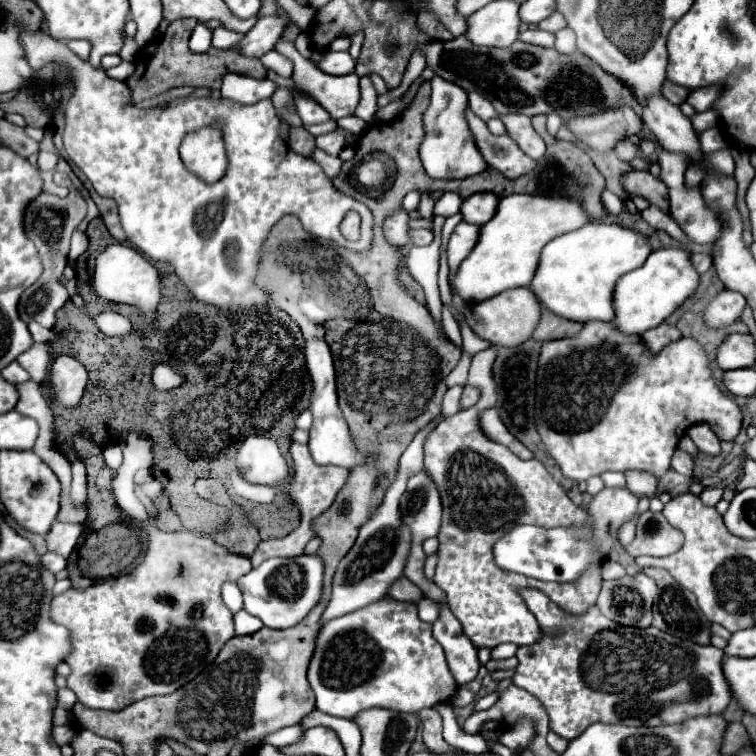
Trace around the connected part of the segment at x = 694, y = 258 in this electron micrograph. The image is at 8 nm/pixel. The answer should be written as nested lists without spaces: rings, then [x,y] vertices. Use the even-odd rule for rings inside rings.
[[[691,254],[691,262],[699,274],[705,274],[711,268],[711,254]]]

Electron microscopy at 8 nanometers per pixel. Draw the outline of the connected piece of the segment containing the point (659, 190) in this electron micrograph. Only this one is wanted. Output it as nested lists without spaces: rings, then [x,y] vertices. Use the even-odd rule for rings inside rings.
[[[633,170],[623,178],[623,186],[629,194],[643,196],[649,204],[659,206],[663,212],[669,212],[669,200],[667,200],[667,186],[653,178],[649,172]]]

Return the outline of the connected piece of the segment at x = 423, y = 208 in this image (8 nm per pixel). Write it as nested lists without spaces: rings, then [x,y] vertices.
[[[424,191],[420,192],[420,194],[421,194],[421,201],[417,211],[422,215],[423,219],[433,220],[434,201],[430,198],[430,192]]]

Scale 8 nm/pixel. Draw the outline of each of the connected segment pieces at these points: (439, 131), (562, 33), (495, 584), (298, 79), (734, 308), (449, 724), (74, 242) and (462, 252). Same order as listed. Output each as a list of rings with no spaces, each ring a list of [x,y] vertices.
[[[439,76],[431,78],[431,104],[423,114],[425,138],[419,146],[419,154],[427,176],[433,180],[447,180],[447,178],[459,180],[487,170],[487,162],[481,158],[473,134],[465,122],[465,108],[467,108],[467,92],[463,88]]]
[[[563,28],[555,36],[557,36],[555,48],[559,52],[573,52],[575,50],[575,34],[571,32],[571,28]]]
[[[491,348],[473,356],[469,376],[467,376],[467,386],[479,388],[479,392],[481,392],[479,404],[475,404],[469,410],[457,412],[455,416],[445,418],[437,428],[433,428],[429,432],[429,436],[423,444],[423,450],[425,450],[423,470],[429,474],[429,478],[439,488],[439,496],[443,502],[443,520],[441,520],[441,530],[437,534],[437,540],[439,540],[437,556],[439,558],[437,558],[433,582],[447,594],[447,604],[449,604],[453,616],[461,622],[463,632],[477,646],[477,650],[495,648],[501,642],[511,642],[511,644],[523,646],[523,644],[535,644],[535,642],[543,640],[545,634],[539,628],[535,616],[529,612],[529,608],[517,594],[517,588],[523,588],[523,586],[539,588],[567,614],[581,616],[583,612],[587,612],[587,608],[591,608],[591,604],[595,604],[599,588],[601,588],[601,562],[603,562],[603,556],[599,556],[599,560],[595,564],[591,564],[591,568],[587,572],[583,572],[583,576],[579,580],[575,580],[575,584],[539,582],[539,580],[533,580],[533,578],[527,578],[521,574],[513,574],[513,572],[509,574],[509,572],[497,568],[497,564],[493,562],[493,556],[489,552],[489,542],[495,542],[505,532],[505,528],[509,530],[517,524],[535,524],[535,526],[543,526],[543,528],[557,528],[557,526],[575,528],[575,526],[587,524],[587,520],[591,520],[591,516],[587,516],[585,508],[581,508],[569,500],[565,490],[551,478],[551,474],[545,470],[545,466],[539,460],[527,460],[527,462],[519,460],[513,452],[509,452],[509,448],[491,440],[483,432],[483,428],[479,424],[479,416],[483,410],[493,408],[497,402],[497,390],[495,390],[495,382],[491,376],[493,360],[495,360],[495,350],[491,350]]]
[[[281,40],[275,44],[275,50],[283,56],[289,56],[295,64],[295,72],[293,72],[293,82],[295,82],[295,88],[307,96],[313,96],[315,102],[319,102],[319,106],[323,106],[329,116],[333,120],[337,118],[343,118],[343,116],[351,116],[355,106],[359,104],[359,76],[357,74],[345,74],[345,76],[331,76],[331,74],[325,74],[321,72],[315,64],[311,64],[311,60],[303,58],[298,52],[297,48],[293,46],[293,42],[289,40]]]
[[[725,288],[707,306],[707,310],[705,310],[705,322],[711,328],[727,326],[727,324],[735,322],[741,316],[745,304],[747,302],[745,302],[745,296],[741,292]]]
[[[451,702],[437,704],[435,710],[443,718],[443,738],[449,746],[453,746],[457,750],[463,750],[463,752],[471,752],[471,754],[481,754],[481,752],[489,750],[489,746],[487,746],[487,742],[483,740],[482,736],[479,736],[479,734],[472,735],[461,730],[461,726],[455,720]]]
[[[77,230],[77,232],[73,234],[73,238],[71,238],[71,254],[69,254],[71,260],[79,258],[85,250],[87,250],[87,236]]]
[[[459,222],[449,238],[449,244],[447,244],[447,256],[449,256],[449,280],[451,280],[451,274],[455,272],[455,268],[461,264],[461,260],[465,256],[469,256],[469,252],[473,250],[475,242],[477,242],[477,236],[479,236],[479,226],[475,224],[467,224],[467,222]]]

